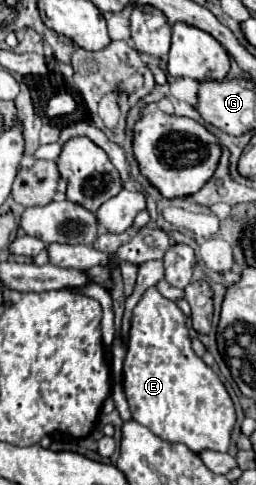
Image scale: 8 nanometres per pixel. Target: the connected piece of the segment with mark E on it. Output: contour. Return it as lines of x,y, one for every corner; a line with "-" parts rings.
148,287
132,311
132,329
128,339
128,353
124,359
124,393
132,411
132,419
148,427
154,435
170,443
184,443
190,451
218,451
226,453
230,447
230,435
236,423
234,403
218,379
218,375
194,353
186,327
186,317
180,307
158,293
156,287

